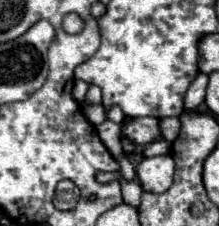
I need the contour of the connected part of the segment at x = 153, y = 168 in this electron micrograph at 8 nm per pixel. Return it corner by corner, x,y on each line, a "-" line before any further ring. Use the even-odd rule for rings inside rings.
152,156
144,158
136,168
138,182
142,190
162,194
170,188
174,176
174,160
172,156

